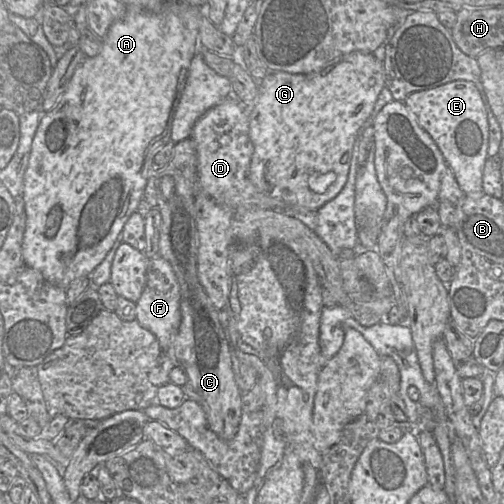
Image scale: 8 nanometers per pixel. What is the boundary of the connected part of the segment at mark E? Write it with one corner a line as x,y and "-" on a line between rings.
454,80
437,87
416,91
404,100
418,124
431,136
466,194
483,192
483,169
487,158
489,124
487,112
475,83

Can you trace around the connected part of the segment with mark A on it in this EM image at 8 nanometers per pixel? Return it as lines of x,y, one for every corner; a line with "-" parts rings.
178,1
170,2
160,12
130,10
127,7
125,16
113,23
103,38
99,54
82,61
57,105
42,116
32,141
29,164
25,174
23,196
27,219
22,255
25,263
38,270
49,283
66,289
75,279
90,276
113,247
129,217
137,211
149,178
160,172
153,169
152,157
159,148
171,141
170,132
173,118
187,78
190,62
196,54
198,21
201,10
205,10
205,8
193,7

